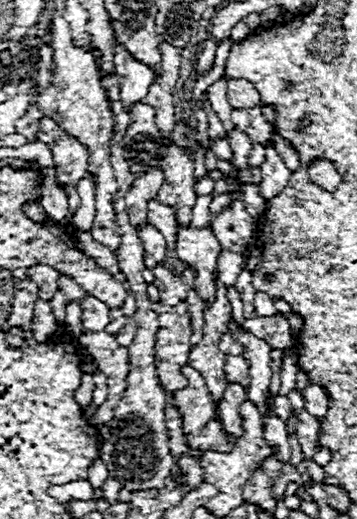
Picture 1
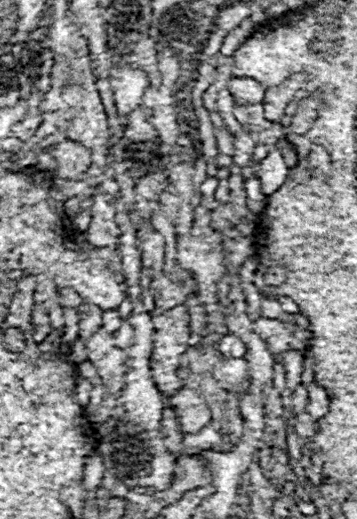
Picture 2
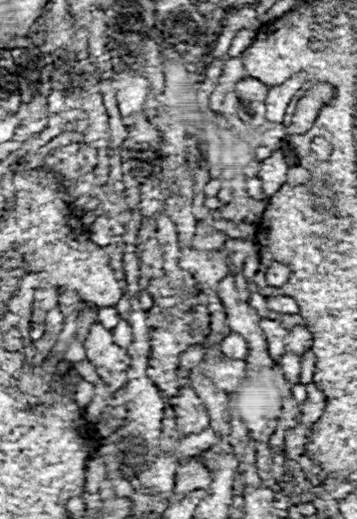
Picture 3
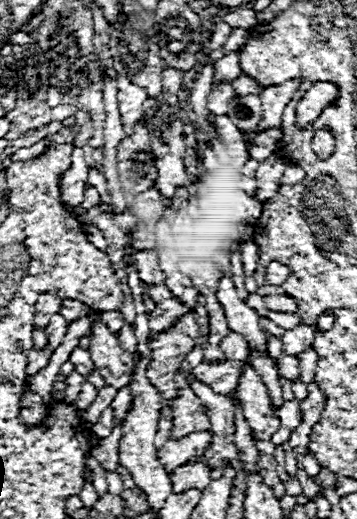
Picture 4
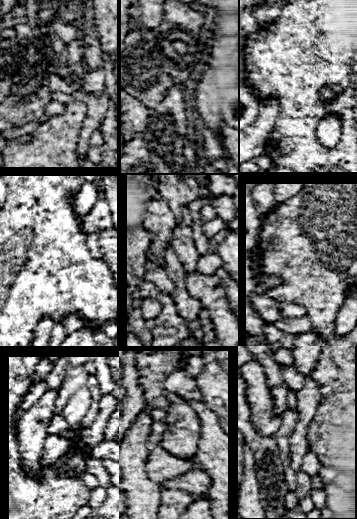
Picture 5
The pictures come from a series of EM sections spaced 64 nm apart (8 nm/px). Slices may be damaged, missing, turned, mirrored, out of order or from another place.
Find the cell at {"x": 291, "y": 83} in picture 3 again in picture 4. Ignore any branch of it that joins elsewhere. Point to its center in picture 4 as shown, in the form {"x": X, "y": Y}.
{"x": 275, "y": 99}

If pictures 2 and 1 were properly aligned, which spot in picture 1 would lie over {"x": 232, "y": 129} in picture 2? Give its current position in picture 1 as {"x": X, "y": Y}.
{"x": 229, "y": 131}

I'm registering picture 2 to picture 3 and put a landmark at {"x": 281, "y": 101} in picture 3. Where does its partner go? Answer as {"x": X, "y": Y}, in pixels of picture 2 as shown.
{"x": 279, "y": 101}

